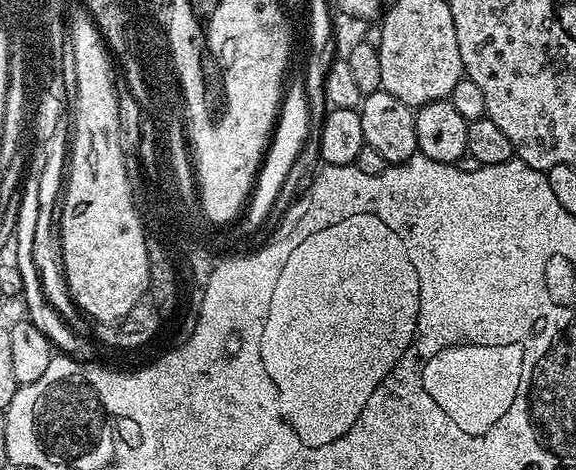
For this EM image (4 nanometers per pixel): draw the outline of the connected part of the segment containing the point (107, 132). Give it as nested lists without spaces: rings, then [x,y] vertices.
[[[79,17],[75,20],[75,26],[77,40],[74,51],[69,55],[69,61],[76,67],[77,117],[73,140],[69,145],[69,168],[65,173],[65,192],[61,197],[61,212],[57,217],[58,235],[63,244],[63,275],[67,278],[67,290],[70,291],[72,299],[84,314],[100,318],[114,318],[127,313],[127,309],[131,309],[131,305],[135,305],[140,293],[143,293],[143,287],[147,285],[147,257],[143,257],[143,250],[141,250],[139,221],[135,221],[131,214],[131,197],[127,197],[127,181],[123,181],[123,161],[119,161],[119,141],[115,141],[115,93],[113,87],[116,70],[113,68],[113,58],[107,42],[103,40],[98,27],[90,17]]]

